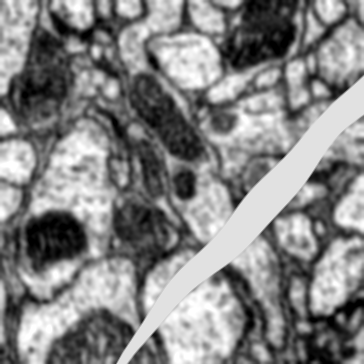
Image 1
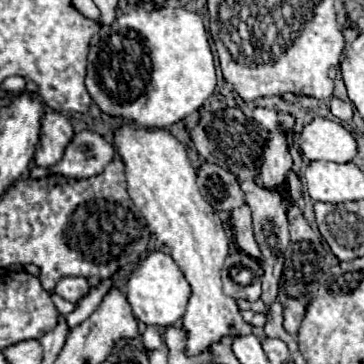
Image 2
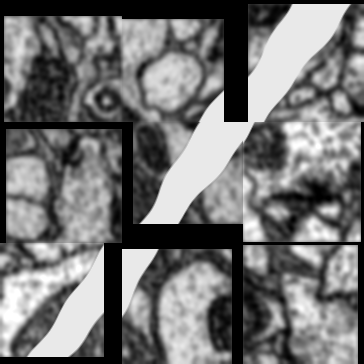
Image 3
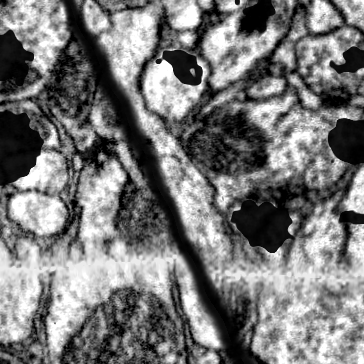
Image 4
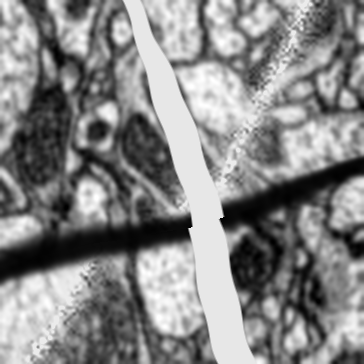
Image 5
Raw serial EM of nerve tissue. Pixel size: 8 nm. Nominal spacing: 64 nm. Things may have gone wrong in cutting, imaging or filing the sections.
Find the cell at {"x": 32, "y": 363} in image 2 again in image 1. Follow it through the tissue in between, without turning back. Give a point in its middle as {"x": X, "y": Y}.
{"x": 330, "y": 10}

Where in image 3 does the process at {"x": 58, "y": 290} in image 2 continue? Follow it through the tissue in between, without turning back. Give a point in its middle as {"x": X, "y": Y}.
{"x": 304, "y": 94}

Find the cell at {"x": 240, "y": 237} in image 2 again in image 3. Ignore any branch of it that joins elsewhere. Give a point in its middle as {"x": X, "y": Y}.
{"x": 114, "y": 151}

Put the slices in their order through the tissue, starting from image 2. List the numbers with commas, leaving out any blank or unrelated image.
2, 4, 3, 5, 1

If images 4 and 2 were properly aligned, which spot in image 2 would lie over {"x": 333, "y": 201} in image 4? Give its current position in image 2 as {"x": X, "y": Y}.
{"x": 9, "y": 171}

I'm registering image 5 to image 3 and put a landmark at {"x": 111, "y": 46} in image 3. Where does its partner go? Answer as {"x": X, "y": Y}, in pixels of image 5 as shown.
{"x": 103, "y": 59}

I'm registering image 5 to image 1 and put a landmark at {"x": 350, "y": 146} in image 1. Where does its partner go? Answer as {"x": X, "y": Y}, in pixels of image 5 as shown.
{"x": 361, "y": 141}

